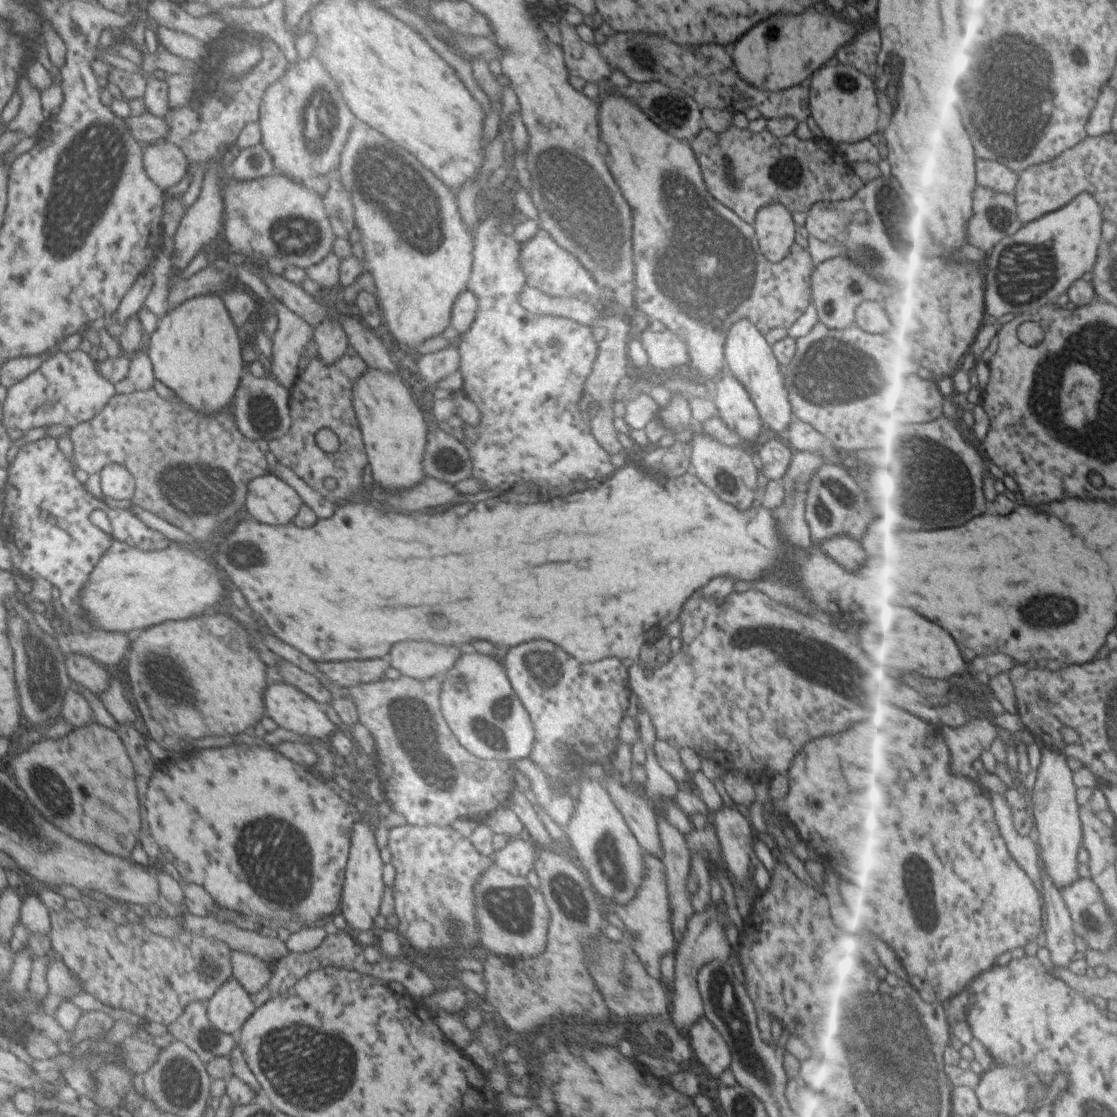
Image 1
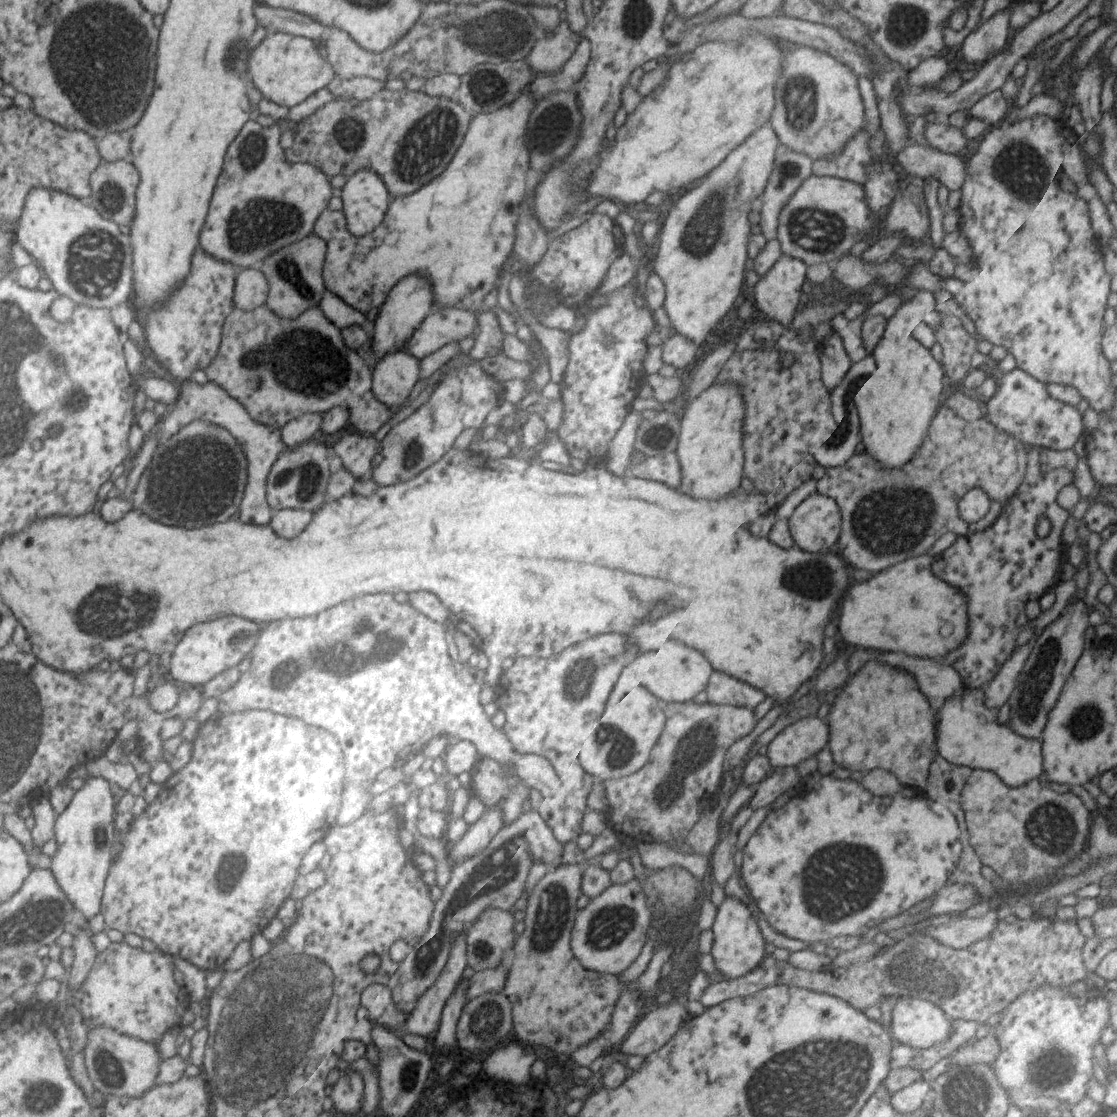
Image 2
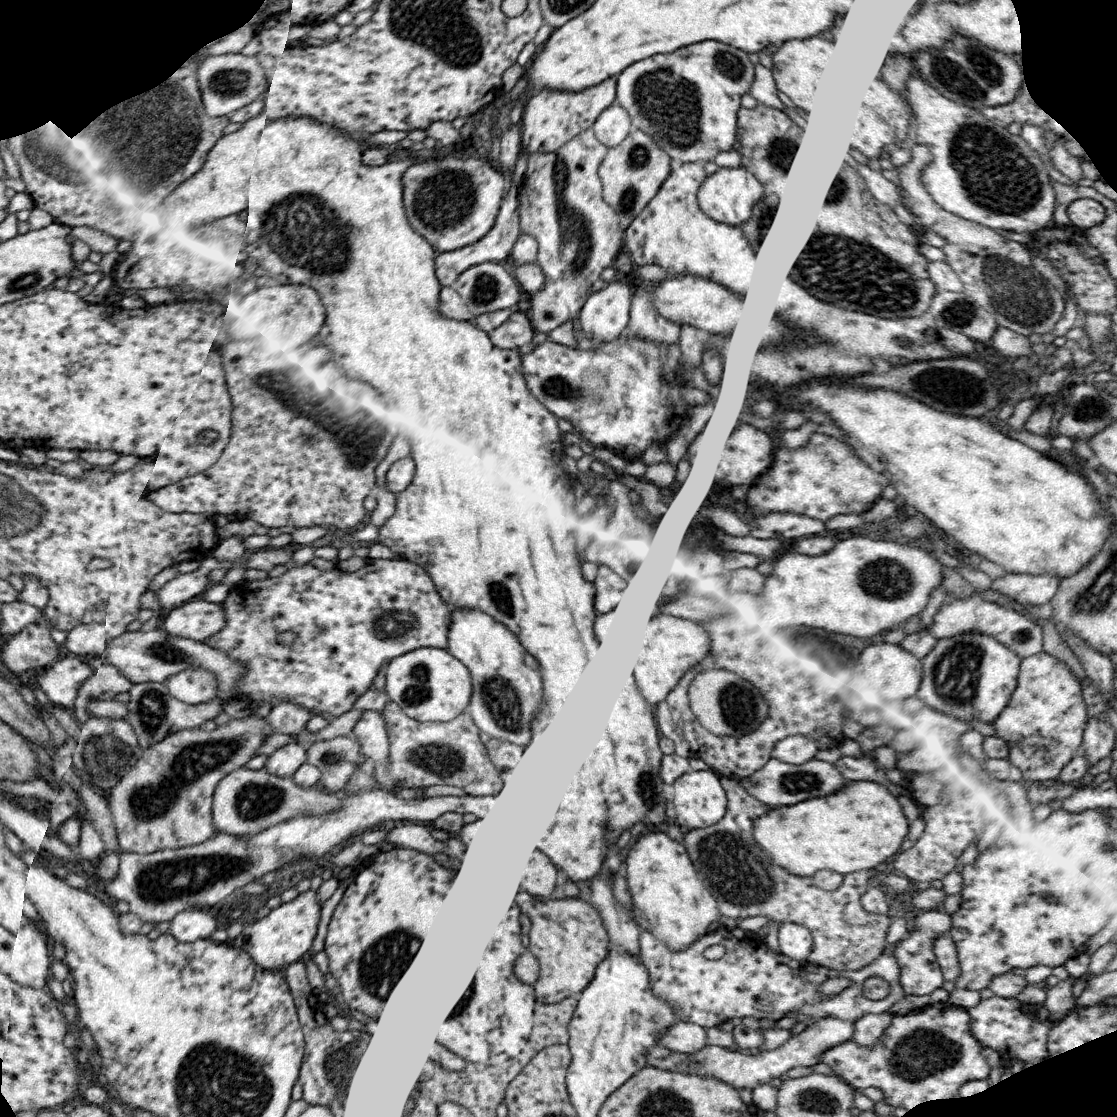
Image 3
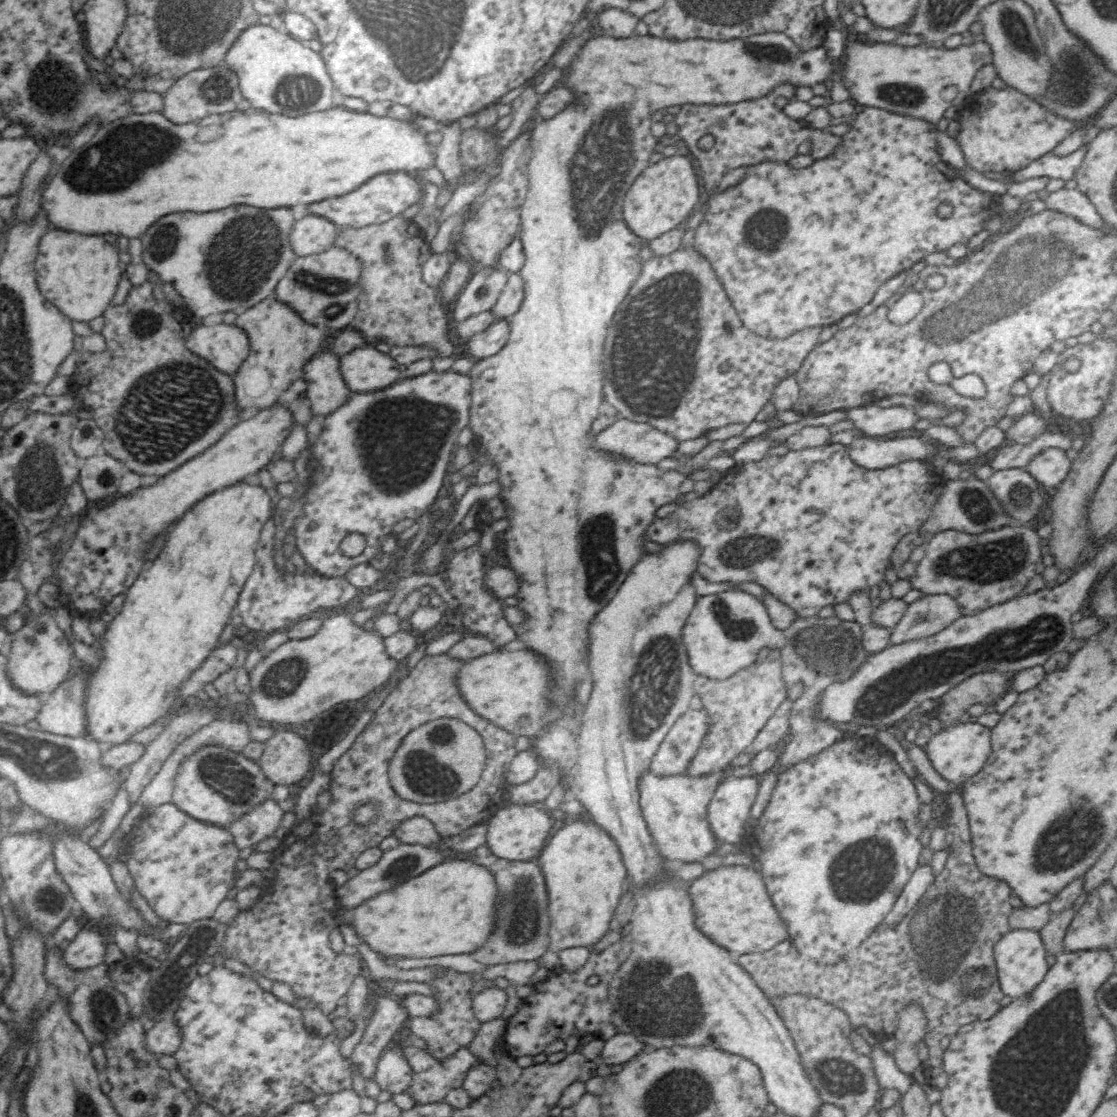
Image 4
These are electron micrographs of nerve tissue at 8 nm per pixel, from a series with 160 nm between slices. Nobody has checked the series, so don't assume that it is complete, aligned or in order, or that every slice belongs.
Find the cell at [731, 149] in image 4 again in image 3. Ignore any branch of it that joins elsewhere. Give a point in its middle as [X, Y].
[126, 143]

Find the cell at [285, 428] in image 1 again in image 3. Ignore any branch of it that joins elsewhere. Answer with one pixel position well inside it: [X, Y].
[780, 782]

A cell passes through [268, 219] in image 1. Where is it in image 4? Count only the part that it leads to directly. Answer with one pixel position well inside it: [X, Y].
[219, 786]

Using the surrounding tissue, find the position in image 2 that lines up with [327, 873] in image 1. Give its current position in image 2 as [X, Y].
[776, 899]

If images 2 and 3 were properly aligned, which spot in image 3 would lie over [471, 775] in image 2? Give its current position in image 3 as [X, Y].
[272, 580]

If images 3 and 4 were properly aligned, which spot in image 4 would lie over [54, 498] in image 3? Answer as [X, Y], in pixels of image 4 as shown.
[945, 308]

